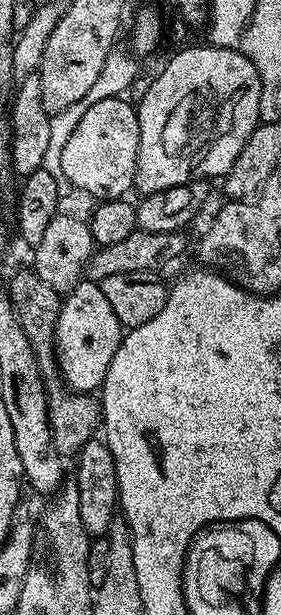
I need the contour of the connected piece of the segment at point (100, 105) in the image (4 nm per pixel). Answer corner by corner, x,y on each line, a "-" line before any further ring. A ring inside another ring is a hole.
116,97
114,99
106,99
105,101
97,101
97,105
93,105
92,107
90,107
90,109
88,109
88,111
86,111
81,118
79,118
79,120
77,121
77,129
73,129
73,133
71,134
71,136
69,137
69,141
65,141
65,149
61,149
61,169
63,170
63,179
66,180
66,182
71,182
73,186
76,187
77,190
79,191
83,191
83,190
87,190
89,194
91,195
96,195
96,200
99,201
106,201
109,199
121,199
124,198
124,196
126,196
128,193
126,192
127,190
132,190
134,181
135,181
135,162
137,161
137,153
139,152
139,113
138,110
136,110
136,108
134,106
131,107
129,104
126,103
126,98
123,97

